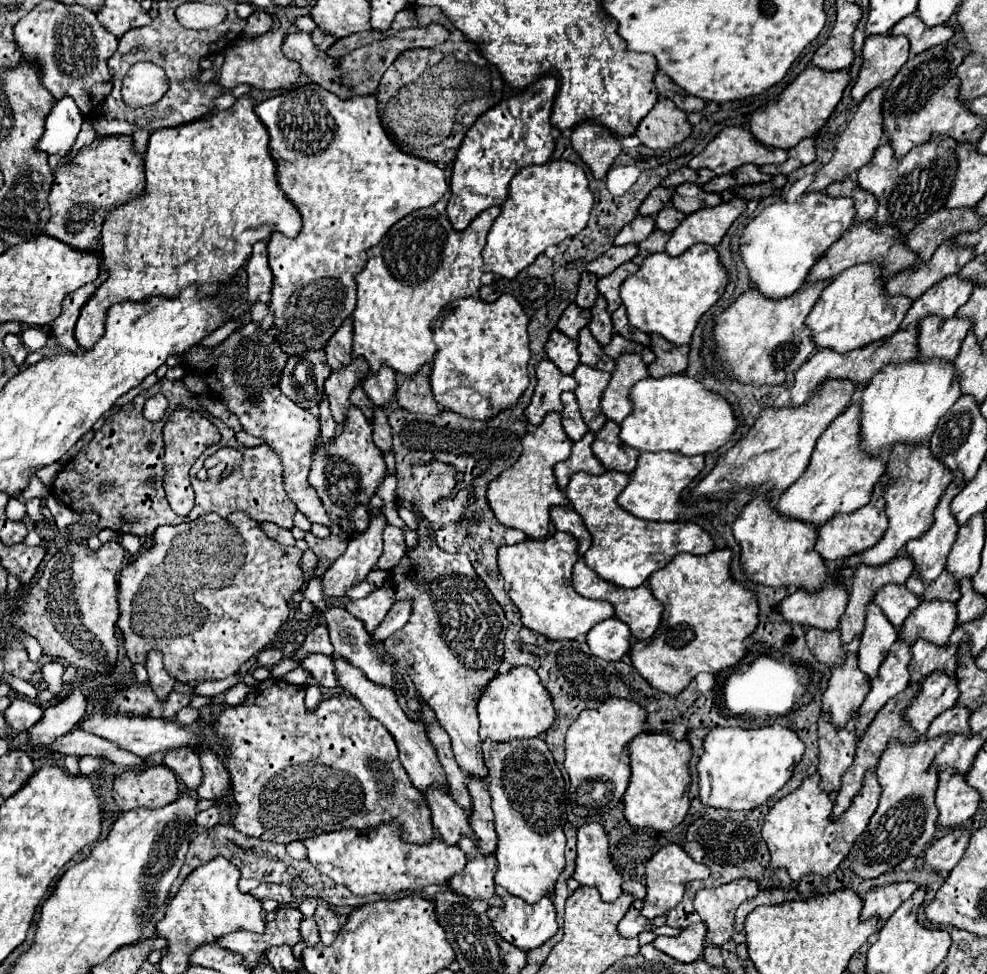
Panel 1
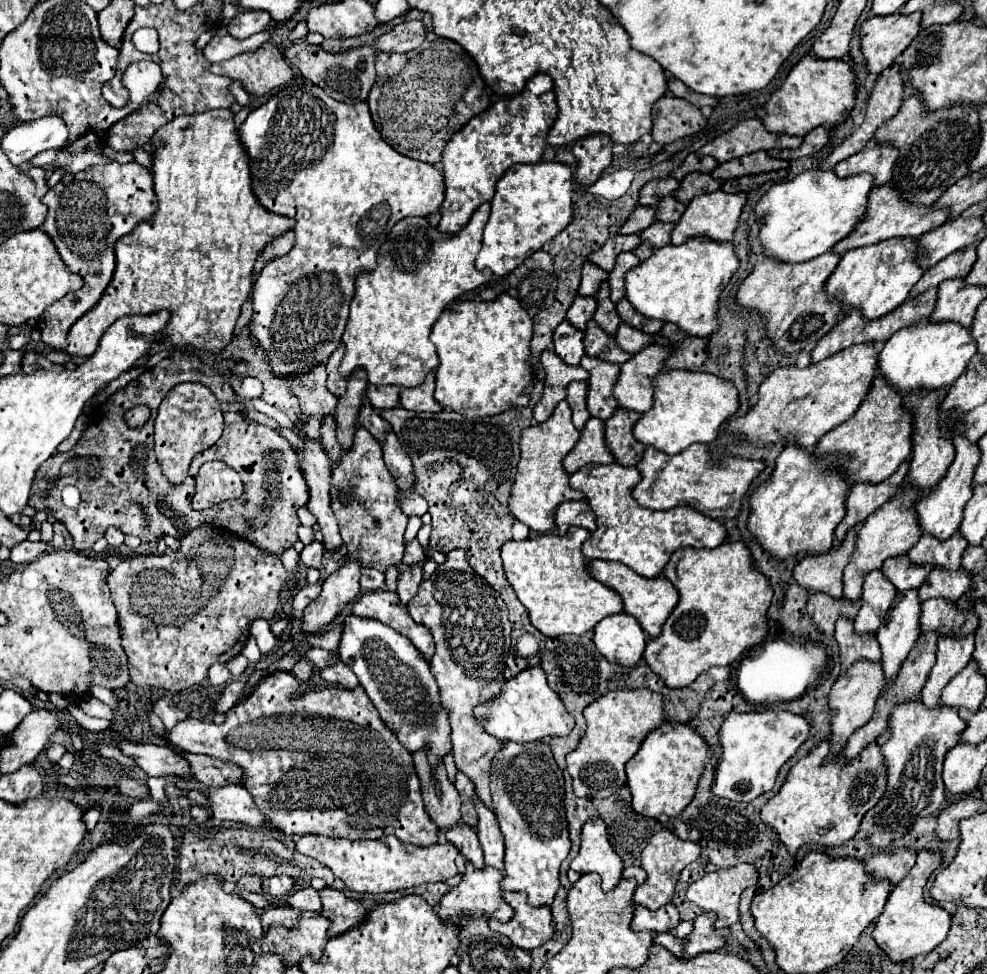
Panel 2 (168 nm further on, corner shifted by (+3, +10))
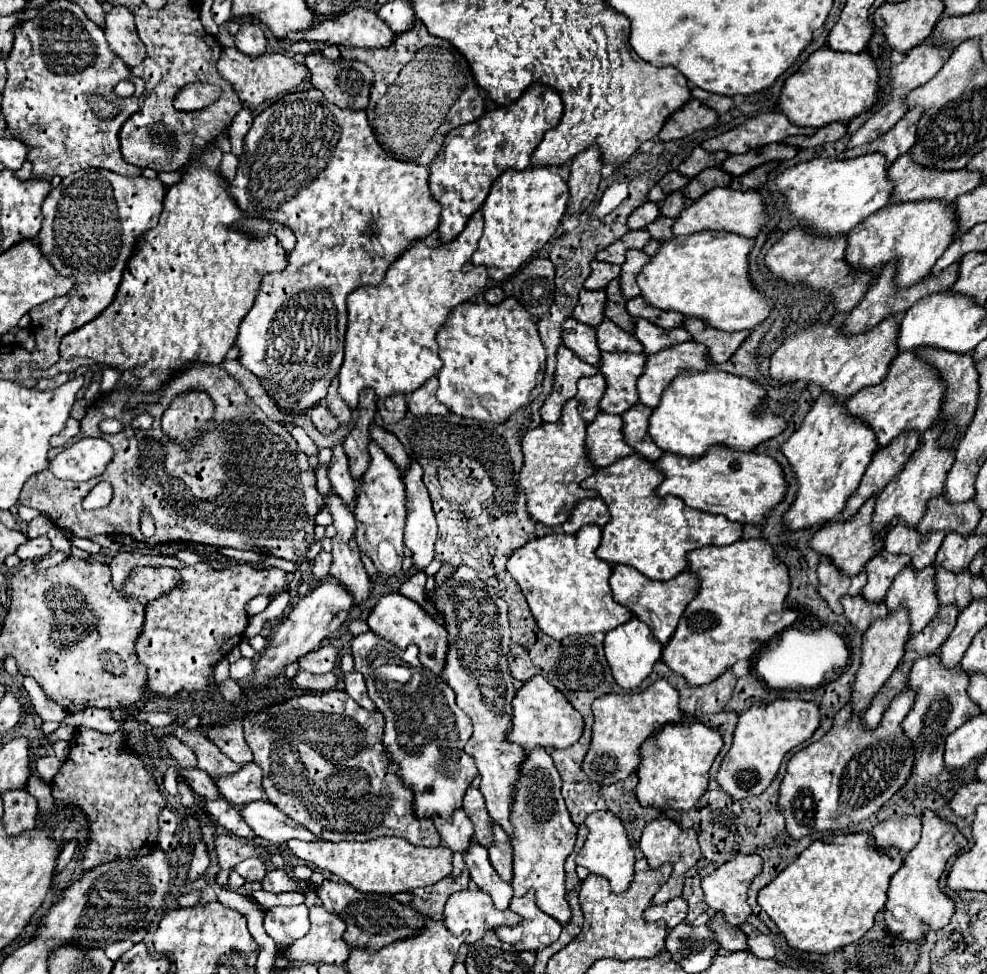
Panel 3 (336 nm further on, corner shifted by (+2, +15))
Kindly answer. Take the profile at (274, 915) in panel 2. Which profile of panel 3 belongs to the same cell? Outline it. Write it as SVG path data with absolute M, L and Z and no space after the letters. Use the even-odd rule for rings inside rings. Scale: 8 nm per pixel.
M301 903L297 907L273 907L265 917L265 931L279 945L291 945L309 931L307 907Z

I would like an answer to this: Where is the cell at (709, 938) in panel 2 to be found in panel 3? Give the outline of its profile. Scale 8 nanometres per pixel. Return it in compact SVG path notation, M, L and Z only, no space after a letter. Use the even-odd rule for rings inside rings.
M721 913L713 915L707 925L717 933L719 945L721 945L725 951L731 951L731 953L733 953L733 951L747 951L747 949L749 949L749 945L747 945L747 935L745 935L739 927L729 925Z

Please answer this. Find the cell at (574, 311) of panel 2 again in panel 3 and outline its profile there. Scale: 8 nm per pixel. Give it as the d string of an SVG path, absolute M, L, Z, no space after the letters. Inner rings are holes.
M583 289L579 295L579 305L575 307L573 317L581 323L597 327L605 319L605 291L587 291Z

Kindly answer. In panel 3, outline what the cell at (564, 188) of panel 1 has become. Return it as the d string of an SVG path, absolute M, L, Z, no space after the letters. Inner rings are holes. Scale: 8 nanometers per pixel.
M531 167L525 171L507 169L491 187L481 211L485 217L483 237L471 257L473 265L483 265L491 279L505 281L523 267L557 231L567 209L569 187L549 167Z

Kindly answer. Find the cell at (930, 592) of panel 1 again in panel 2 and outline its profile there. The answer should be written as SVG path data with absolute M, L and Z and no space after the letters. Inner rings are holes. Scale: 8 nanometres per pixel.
M954 534L950 542L938 542L936 538L920 538L918 544L910 550L908 558L916 566L930 564L932 568L944 568L950 572L960 570L962 552L966 542L962 542L960 534Z

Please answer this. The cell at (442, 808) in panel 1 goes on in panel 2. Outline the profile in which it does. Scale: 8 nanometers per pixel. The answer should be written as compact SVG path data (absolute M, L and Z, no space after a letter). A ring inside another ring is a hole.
M458 822L452 828L446 828L446 840L452 842L466 860L470 860L474 866L482 868L484 866L484 858L482 858L482 848L476 836L476 830L472 830L470 826Z

